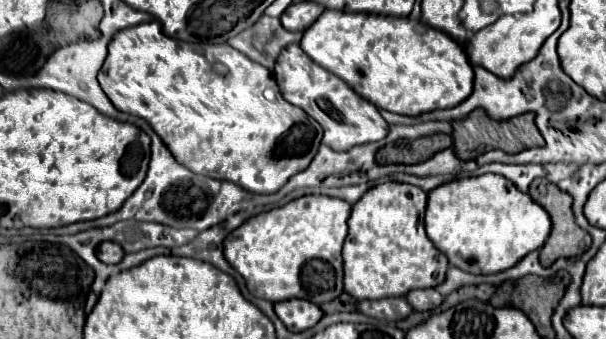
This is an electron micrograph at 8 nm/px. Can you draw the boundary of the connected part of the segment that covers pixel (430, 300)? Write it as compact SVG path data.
M413 290L407 294L407 302L411 302L417 312L425 312L441 306L443 296L437 290Z

